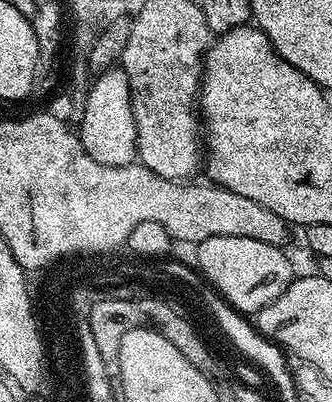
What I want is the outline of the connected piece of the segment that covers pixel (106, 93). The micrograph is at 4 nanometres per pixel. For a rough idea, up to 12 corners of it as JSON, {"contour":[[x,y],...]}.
{"contour":[[95,74],[78,136],[102,165],[137,160],[130,83]]}

